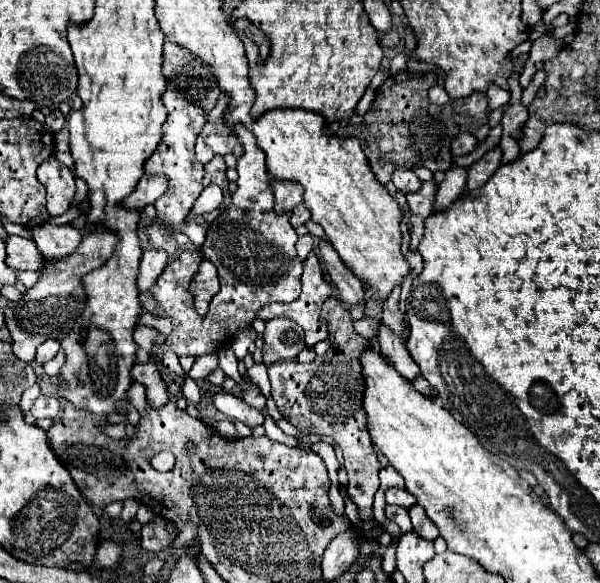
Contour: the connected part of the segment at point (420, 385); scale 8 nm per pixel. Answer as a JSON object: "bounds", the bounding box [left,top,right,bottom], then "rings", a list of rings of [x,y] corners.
{"bounds":[412,377,438,399],"rings":[[[424,377],[417,378],[417,380],[414,380],[412,384],[414,388],[421,394],[428,397],[433,397],[435,399],[438,398],[438,393],[433,389],[433,387]]]}

